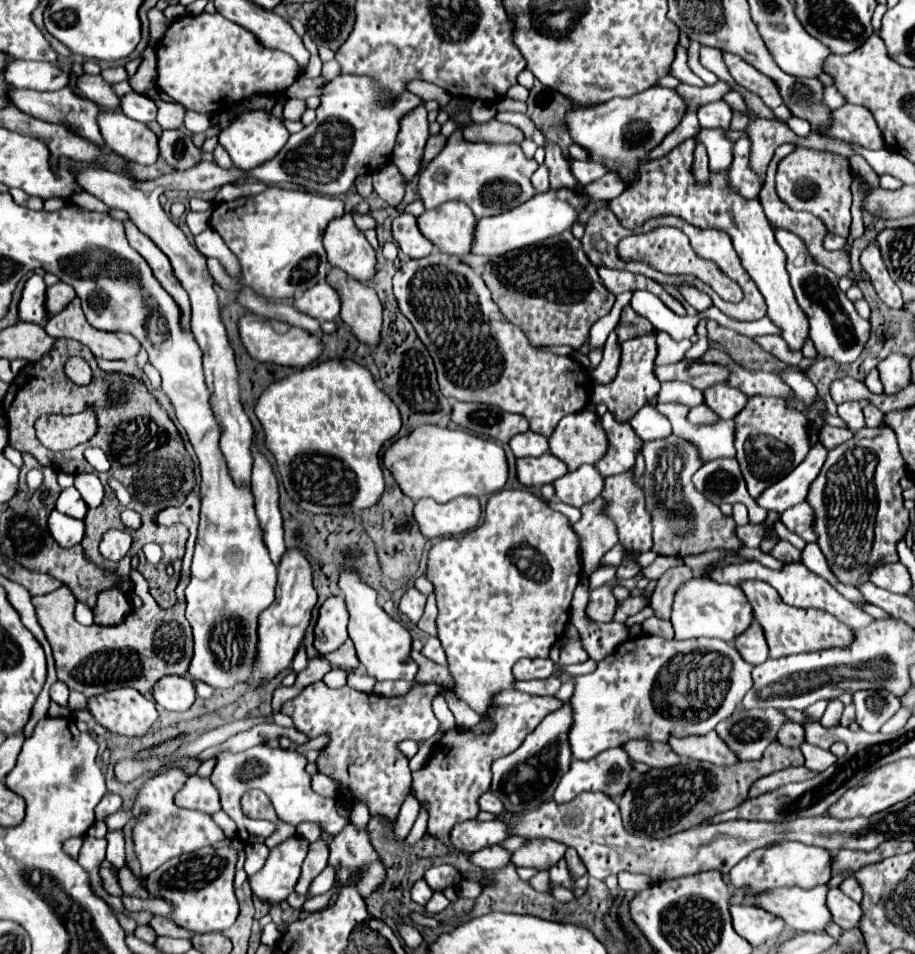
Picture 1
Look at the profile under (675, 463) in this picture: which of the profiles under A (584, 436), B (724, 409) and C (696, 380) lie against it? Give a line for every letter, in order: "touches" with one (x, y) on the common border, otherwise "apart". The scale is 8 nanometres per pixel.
A: apart
B: apart
C: apart

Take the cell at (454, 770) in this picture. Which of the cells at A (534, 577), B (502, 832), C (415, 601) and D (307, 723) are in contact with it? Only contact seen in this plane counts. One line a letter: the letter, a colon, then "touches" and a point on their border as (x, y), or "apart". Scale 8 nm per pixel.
A: touches (493, 698)
B: touches (457, 824)
C: apart
D: touches (411, 782)

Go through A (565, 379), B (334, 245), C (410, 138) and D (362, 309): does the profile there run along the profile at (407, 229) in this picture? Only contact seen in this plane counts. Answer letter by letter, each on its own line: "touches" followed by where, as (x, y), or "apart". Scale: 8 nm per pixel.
A: touches (421, 257)
B: apart
C: apart
D: apart

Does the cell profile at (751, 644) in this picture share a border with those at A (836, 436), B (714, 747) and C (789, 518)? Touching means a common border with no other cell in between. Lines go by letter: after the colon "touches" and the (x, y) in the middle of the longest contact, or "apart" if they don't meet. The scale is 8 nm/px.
A: apart
B: apart
C: apart

